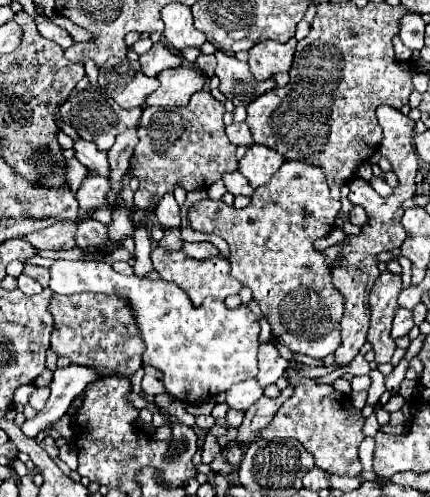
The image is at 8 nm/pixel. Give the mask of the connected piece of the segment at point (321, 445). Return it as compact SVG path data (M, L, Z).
M297 368L289 370L287 380L295 392L279 408L273 422L261 430L261 438L295 438L307 448L307 452L313 454L315 466L319 470L335 476L359 476L361 462L357 450L365 438L365 416L361 414L361 410L353 408L349 396L337 392L331 384L319 384L313 378L305 378L297 372Z

